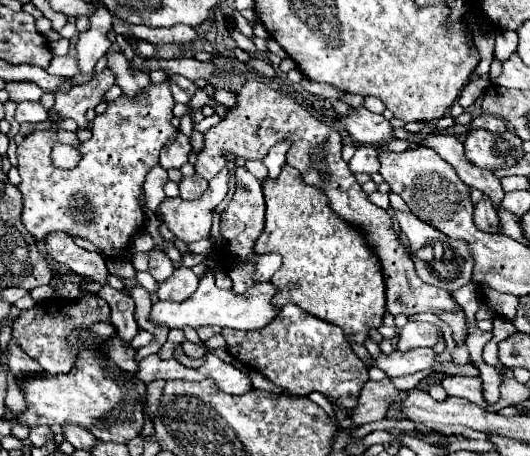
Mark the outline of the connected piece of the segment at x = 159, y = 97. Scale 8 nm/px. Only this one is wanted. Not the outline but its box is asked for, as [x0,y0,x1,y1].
[18,77,178,259]

